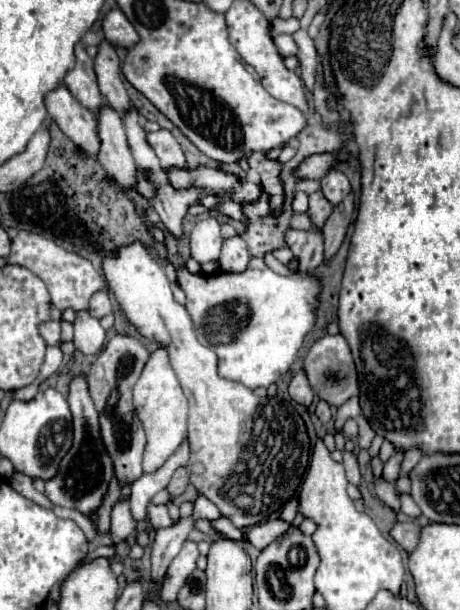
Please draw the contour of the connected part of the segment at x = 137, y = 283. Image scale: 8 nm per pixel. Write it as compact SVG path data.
M134 241L104 255L102 271L128 323L134 325L142 337L152 339L168 349L170 365L176 371L180 385L188 397L190 461L198 461L204 467L202 475L194 475L194 473L190 475L190 483L196 487L200 495L210 499L220 509L220 513L228 517L236 527L258 525L274 517L296 495L296 487L300 487L310 461L308 431L294 405L288 401L280 401L278 397L266 397L264 401L260 401L246 385L222 379L218 375L216 353L200 345L186 307L174 299L164 267L156 263L156 259L152 257L152 253L144 243Z

